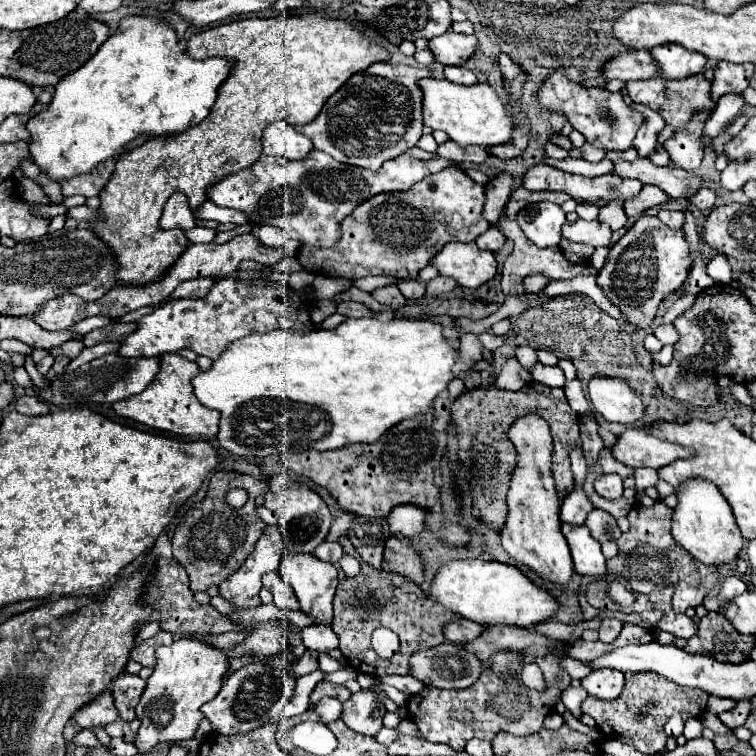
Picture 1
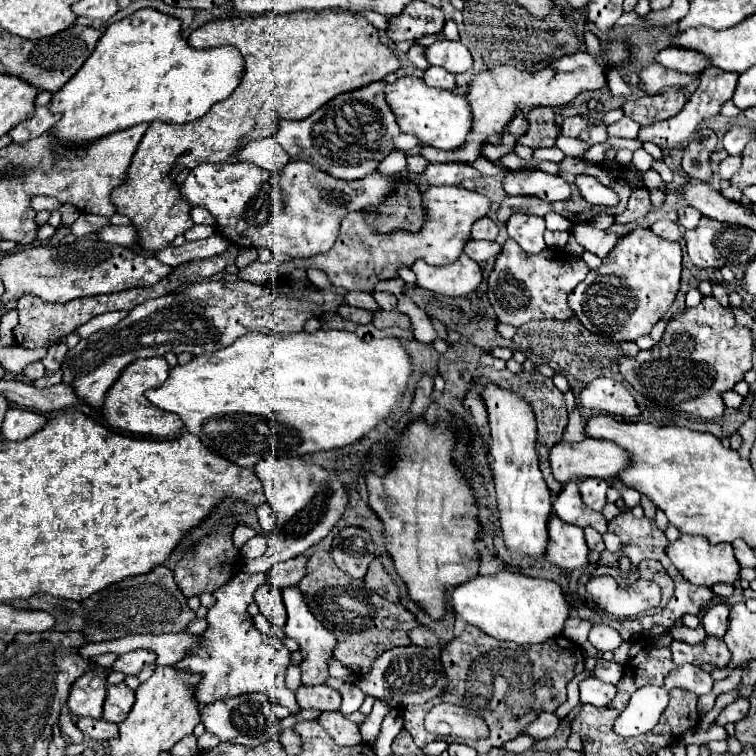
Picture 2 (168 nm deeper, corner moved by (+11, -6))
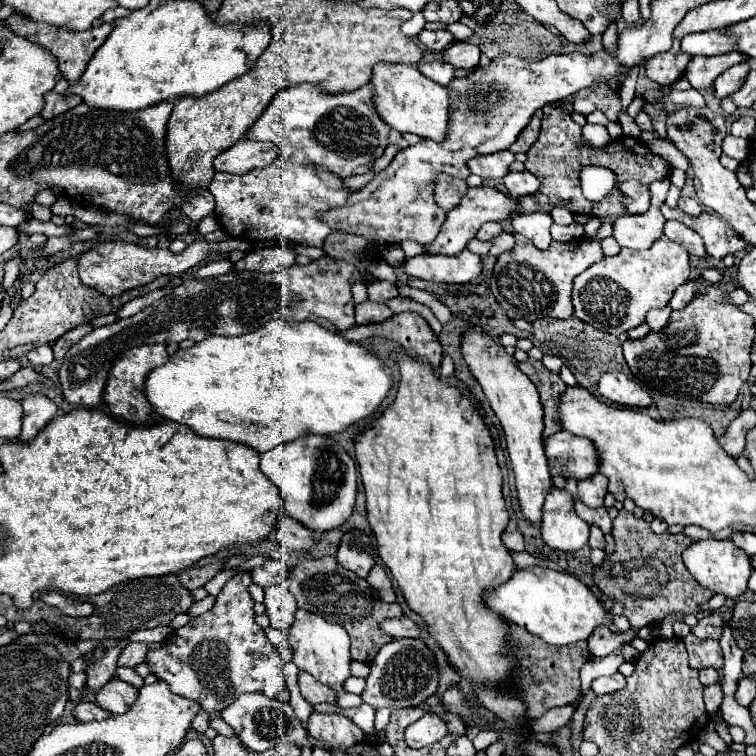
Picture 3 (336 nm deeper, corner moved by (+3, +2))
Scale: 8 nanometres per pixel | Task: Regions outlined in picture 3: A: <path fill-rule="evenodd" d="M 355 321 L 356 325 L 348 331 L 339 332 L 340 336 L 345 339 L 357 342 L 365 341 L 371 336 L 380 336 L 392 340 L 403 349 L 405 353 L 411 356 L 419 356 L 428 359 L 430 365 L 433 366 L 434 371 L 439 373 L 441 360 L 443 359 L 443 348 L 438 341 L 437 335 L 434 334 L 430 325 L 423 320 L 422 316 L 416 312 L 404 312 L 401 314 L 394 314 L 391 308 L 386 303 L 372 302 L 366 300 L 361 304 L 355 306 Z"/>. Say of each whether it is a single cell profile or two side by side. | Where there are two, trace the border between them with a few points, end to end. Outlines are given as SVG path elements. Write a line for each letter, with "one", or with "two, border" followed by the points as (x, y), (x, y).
A: two, border (393, 313), (388, 319), (383, 321), (356, 324)

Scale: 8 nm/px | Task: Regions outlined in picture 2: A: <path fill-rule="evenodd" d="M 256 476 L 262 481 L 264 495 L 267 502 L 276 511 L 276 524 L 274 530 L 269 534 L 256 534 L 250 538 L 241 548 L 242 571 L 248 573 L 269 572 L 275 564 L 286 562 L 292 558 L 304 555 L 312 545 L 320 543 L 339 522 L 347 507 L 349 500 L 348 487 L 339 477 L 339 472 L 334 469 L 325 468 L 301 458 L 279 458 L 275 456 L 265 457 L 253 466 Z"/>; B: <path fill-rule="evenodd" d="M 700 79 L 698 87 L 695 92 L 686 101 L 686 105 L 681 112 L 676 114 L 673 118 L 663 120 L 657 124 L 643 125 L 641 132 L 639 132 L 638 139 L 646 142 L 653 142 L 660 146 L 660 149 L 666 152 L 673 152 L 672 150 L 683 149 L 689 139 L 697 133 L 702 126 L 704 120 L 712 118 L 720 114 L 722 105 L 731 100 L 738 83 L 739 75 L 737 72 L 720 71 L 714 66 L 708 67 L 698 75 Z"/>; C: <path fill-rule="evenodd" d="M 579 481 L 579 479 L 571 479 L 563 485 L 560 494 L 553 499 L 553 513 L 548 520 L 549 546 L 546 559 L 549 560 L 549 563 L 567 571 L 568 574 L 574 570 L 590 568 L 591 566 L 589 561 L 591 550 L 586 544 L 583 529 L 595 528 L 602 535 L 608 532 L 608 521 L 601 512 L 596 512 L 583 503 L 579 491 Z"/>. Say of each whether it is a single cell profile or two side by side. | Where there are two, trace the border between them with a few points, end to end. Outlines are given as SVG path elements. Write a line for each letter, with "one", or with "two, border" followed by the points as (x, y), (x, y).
A: two, border (266, 534), (266, 547), (263, 552), (255, 558), (242, 560)
B: one
C: two, border (552, 514), (567, 522), (582, 529)

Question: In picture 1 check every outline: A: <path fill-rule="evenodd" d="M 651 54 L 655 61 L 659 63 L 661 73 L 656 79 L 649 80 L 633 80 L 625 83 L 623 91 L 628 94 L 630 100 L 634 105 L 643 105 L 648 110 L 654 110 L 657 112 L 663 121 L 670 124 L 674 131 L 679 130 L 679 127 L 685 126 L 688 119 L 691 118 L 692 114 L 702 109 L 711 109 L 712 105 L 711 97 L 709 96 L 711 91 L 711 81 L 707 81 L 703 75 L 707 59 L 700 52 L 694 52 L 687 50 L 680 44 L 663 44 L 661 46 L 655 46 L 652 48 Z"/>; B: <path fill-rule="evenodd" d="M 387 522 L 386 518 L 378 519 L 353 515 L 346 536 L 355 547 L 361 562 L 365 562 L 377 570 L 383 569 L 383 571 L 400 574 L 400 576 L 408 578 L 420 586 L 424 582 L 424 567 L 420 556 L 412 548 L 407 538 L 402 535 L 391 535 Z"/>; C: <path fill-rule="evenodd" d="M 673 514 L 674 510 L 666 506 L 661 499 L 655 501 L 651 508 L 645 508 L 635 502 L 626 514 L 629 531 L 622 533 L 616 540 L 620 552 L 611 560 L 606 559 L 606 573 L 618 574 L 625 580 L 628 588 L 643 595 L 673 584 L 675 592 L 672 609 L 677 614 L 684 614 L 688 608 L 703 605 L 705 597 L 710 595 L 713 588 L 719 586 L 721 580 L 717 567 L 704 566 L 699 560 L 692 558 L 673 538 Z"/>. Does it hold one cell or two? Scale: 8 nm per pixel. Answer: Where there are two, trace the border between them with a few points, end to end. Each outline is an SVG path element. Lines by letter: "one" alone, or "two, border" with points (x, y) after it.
A: two, border (702, 73), (695, 73), (680, 79), (658, 77)
B: two, border (392, 536), (385, 543), (381, 558), (381, 568)
C: one

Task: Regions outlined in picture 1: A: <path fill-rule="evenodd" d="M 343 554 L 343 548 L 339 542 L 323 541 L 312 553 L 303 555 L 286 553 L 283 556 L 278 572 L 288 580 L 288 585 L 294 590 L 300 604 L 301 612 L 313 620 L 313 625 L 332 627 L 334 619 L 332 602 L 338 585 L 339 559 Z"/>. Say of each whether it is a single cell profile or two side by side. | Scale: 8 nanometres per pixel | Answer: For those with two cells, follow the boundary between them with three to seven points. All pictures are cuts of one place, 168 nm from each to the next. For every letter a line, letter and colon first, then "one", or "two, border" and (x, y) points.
A: two, border (311, 554), (319, 560), (328, 561), (338, 567)

